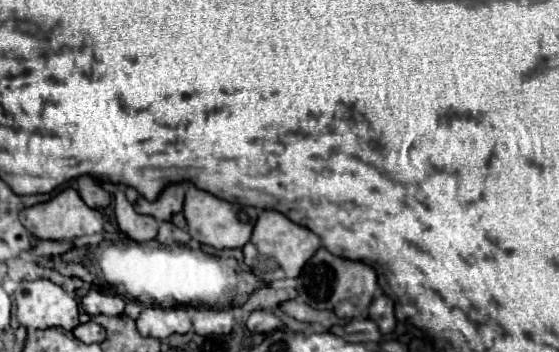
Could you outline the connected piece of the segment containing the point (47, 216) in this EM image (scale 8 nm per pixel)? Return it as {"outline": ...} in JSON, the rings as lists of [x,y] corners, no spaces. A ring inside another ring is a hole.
{"outline":[[[73,188],[59,192],[53,200],[45,204],[35,204],[21,210],[21,224],[39,240],[73,240],[85,234],[103,232],[103,216],[99,210],[89,208]]]}

